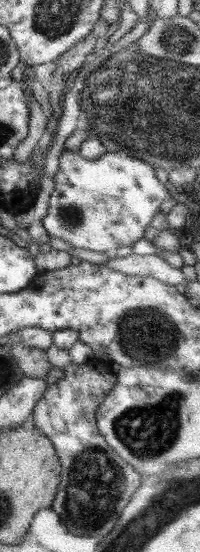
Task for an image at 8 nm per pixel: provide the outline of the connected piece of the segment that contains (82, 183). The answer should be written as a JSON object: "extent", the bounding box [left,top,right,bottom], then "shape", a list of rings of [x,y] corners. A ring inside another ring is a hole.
{"extent":[40,150,171,255],"shape":[[[65,150],[58,157],[58,168],[53,179],[54,189],[49,194],[48,206],[40,222],[49,237],[62,239],[71,248],[110,255],[119,247],[132,246],[144,237],[151,217],[159,211],[159,205],[171,199],[169,192],[155,178],[152,166],[126,154],[106,152],[97,159],[88,160]]]}

